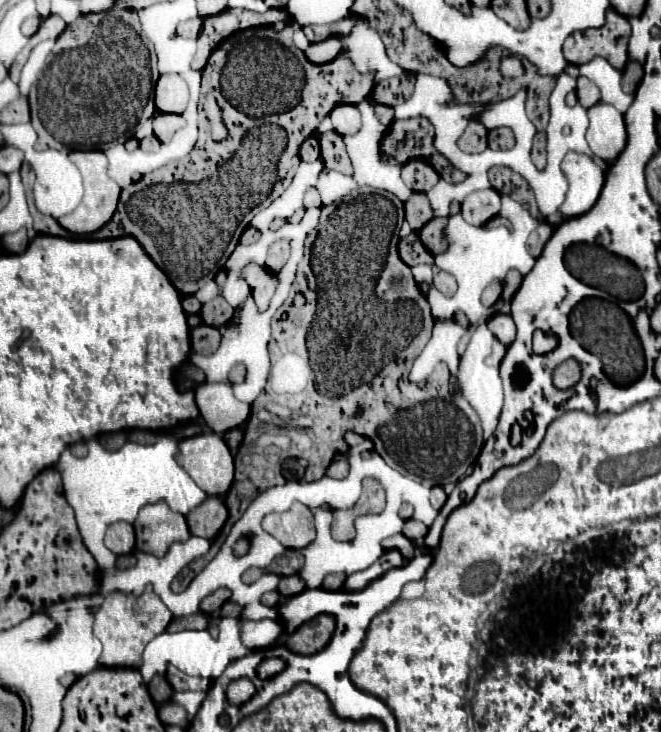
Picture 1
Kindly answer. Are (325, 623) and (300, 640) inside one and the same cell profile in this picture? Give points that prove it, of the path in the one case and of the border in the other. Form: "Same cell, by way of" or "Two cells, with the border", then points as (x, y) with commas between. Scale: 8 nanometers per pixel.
Same cell, by way of (312, 629)

